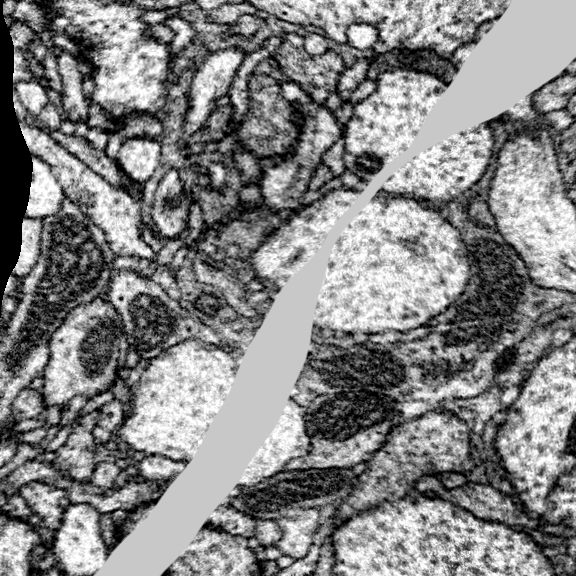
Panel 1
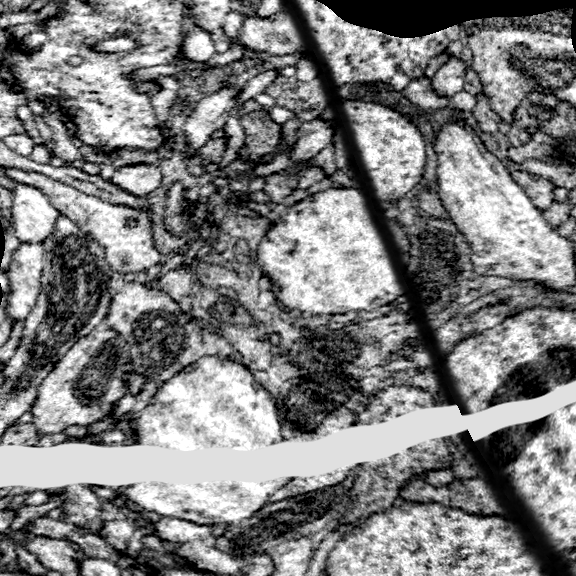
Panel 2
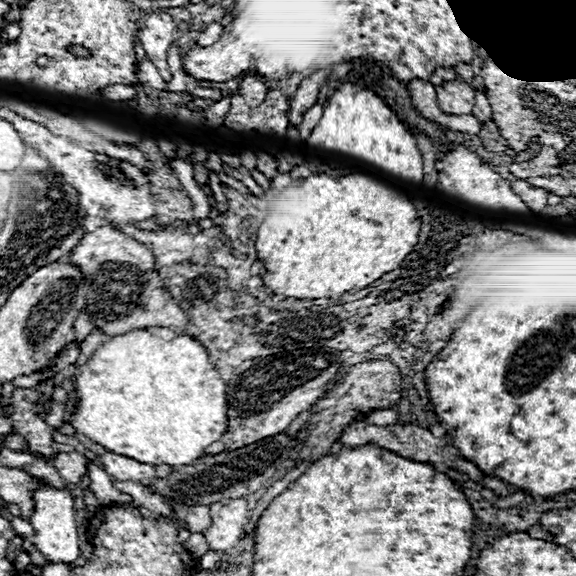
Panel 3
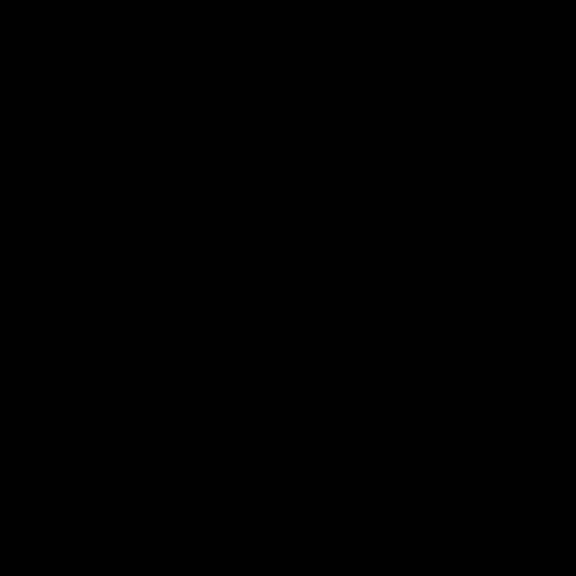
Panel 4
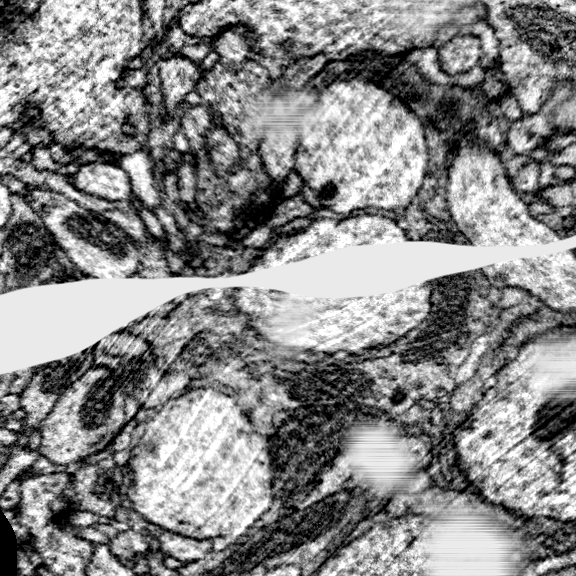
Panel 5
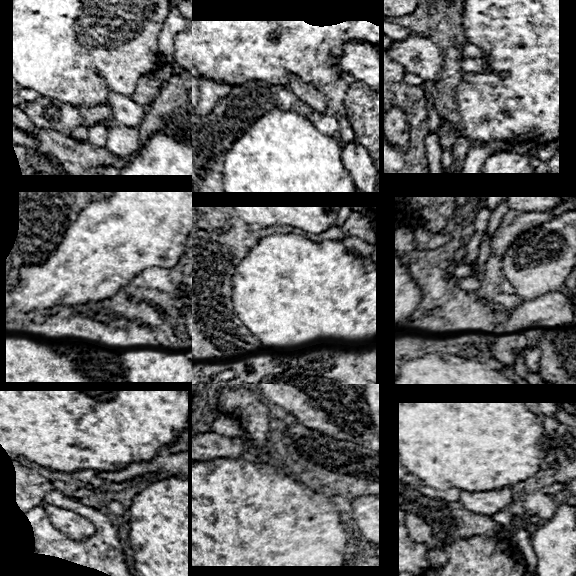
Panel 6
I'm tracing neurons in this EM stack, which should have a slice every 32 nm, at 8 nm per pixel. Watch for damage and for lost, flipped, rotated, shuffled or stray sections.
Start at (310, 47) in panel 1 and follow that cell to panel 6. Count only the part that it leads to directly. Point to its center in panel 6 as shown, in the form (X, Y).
(359, 60)

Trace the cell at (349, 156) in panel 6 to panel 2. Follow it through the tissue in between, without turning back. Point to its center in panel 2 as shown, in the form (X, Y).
(316, 136)

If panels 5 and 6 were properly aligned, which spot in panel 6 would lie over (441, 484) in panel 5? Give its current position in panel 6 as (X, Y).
(197, 428)

